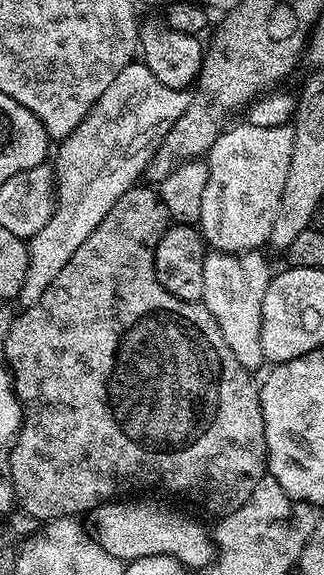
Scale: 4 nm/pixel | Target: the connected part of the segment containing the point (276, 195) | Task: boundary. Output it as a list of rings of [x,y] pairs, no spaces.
[[[234,125],[225,128],[206,155],[210,179],[206,179],[206,192],[202,194],[202,215],[198,228],[213,250],[250,253],[269,244],[271,228],[274,227],[282,198],[282,187],[289,173],[293,126]]]

